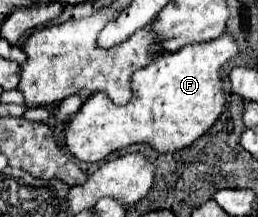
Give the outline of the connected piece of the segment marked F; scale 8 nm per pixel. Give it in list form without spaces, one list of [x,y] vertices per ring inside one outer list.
[[[224,33],[206,43],[186,45],[176,53],[164,53],[148,67],[136,71],[132,75],[134,97],[126,105],[114,105],[104,91],[94,93],[66,127],[64,141],[70,153],[80,161],[96,163],[116,149],[142,141],[160,153],[192,145],[222,115],[226,107],[220,81],[222,67],[240,51],[236,39]]]

